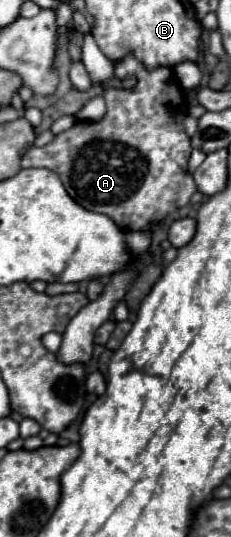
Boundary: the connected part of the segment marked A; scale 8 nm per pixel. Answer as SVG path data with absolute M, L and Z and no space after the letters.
M126 55L116 63L114 75L118 79L134 75L138 79L136 89L104 89L108 111L100 121L78 121L68 131L56 135L48 145L30 147L22 157L22 167L46 167L54 171L62 179L68 195L84 209L108 215L120 229L138 231L150 223L160 225L168 213L178 209L178 205L188 205L192 193L196 191L196 183L186 171L192 153L190 139L184 131L188 103L184 91L172 77L172 69L168 67L148 71L134 55Z

